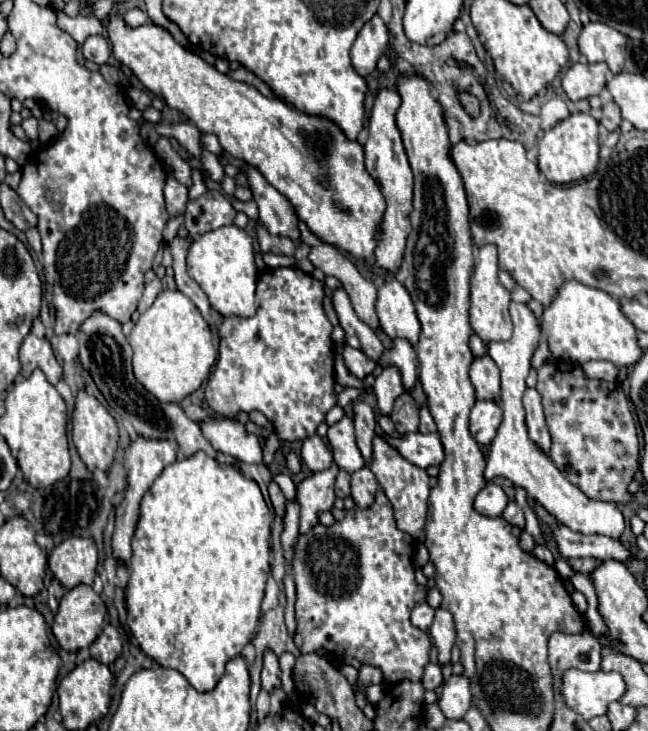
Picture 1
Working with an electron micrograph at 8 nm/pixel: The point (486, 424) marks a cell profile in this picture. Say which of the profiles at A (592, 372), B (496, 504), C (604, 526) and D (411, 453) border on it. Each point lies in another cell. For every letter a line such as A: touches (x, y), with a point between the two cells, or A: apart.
A: apart
B: apart
C: touches (499, 424)
D: apart

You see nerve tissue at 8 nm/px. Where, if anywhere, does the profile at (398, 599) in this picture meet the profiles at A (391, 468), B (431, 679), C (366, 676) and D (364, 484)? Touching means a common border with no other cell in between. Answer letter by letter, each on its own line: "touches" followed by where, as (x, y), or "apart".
A: touches (395, 517)
B: touches (423, 671)
C: touches (375, 666)
D: touches (371, 505)

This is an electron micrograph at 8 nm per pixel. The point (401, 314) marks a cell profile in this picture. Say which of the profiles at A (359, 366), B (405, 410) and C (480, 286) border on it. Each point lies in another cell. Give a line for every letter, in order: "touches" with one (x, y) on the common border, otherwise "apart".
A: apart
B: apart
C: apart

